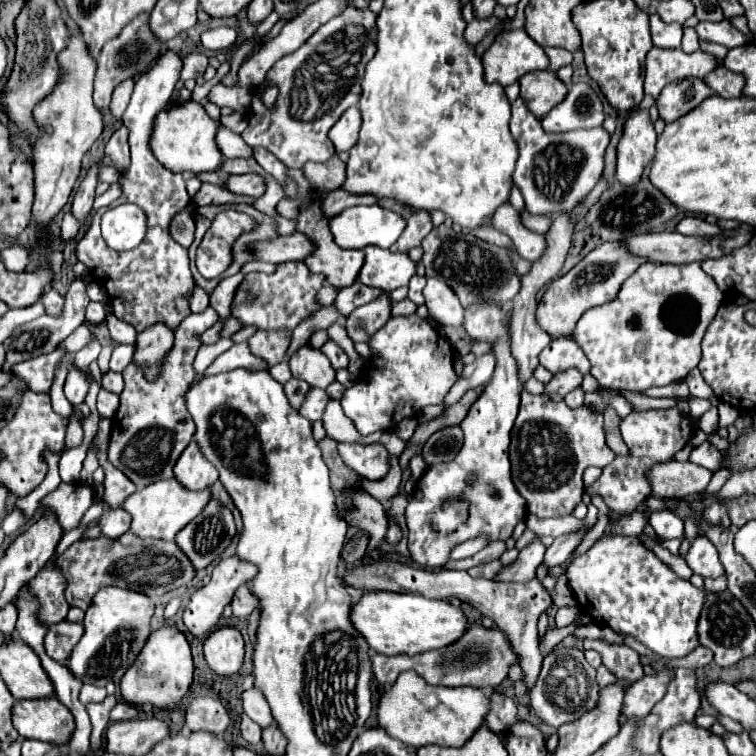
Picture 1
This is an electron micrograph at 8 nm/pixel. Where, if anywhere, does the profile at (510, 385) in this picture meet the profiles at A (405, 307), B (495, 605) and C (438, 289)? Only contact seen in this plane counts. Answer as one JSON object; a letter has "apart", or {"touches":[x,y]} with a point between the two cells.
{"A":"apart","B":{"touches":[425,568]},"C":{"touches":[464,317]}}

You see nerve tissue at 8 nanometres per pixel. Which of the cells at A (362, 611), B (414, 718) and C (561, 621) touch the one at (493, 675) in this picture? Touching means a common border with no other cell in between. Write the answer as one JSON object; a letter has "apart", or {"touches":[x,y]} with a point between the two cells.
{"A":{"touches":[424,652]},"B":{"touches":[433,684]},"C":"apart"}

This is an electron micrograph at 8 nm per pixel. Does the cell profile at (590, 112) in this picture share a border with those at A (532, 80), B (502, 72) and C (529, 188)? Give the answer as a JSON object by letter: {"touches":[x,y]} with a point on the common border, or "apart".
{"A":{"touches":[557,103]},"B":"apart","C":{"touches":[566,131]}}

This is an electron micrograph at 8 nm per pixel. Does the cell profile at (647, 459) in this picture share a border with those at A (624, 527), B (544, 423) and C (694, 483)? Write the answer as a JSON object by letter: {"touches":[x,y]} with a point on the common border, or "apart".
{"A":{"touches":[630,514]},"B":{"touches":[609,463]},"C":{"touches":[651,470]}}

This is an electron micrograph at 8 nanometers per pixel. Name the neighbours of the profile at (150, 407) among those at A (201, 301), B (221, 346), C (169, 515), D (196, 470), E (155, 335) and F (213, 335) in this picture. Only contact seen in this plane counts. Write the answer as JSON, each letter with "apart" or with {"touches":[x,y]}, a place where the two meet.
{"A":{"touches":[201,311]},"B":{"touches":[194,358]},"C":{"touches":[154,481]},"D":{"touches":[180,455]},"E":{"touches":[162,363]},"F":{"touches":[204,331]}}

